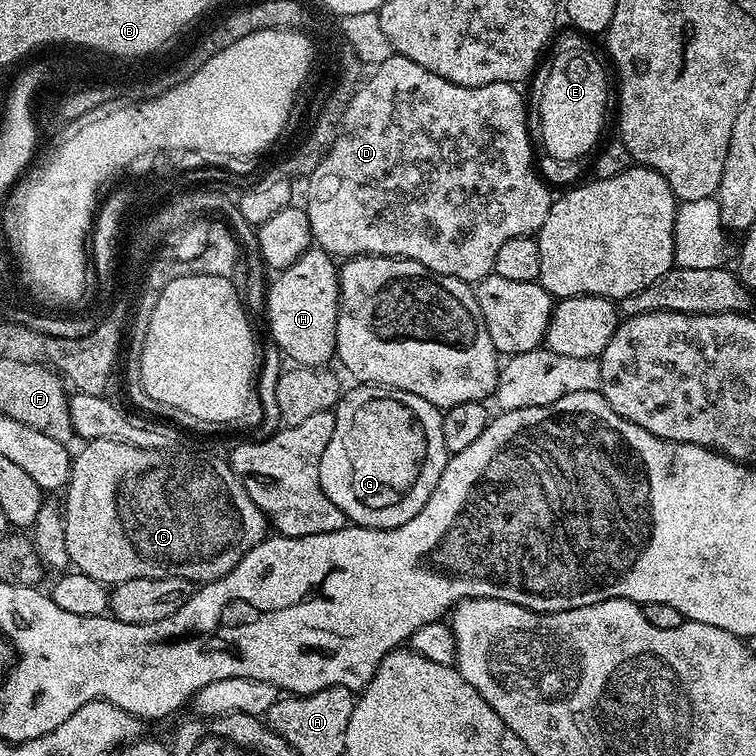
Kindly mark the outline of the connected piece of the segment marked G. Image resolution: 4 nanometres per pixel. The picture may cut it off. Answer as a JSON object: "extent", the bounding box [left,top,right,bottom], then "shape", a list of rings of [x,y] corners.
{"extent":[318,383,449,528],"shape":[[[357,383],[343,393],[340,403],[334,411],[334,434],[330,434],[330,443],[322,454],[322,462],[318,466],[318,478],[326,498],[342,510],[345,521],[357,528],[397,528],[422,506],[434,494],[434,486],[438,486],[438,478],[442,478],[442,470],[448,464],[449,453],[446,442],[442,442],[442,412],[434,407],[426,398],[418,398],[418,394],[410,394],[397,388],[382,388],[378,384]]]}

